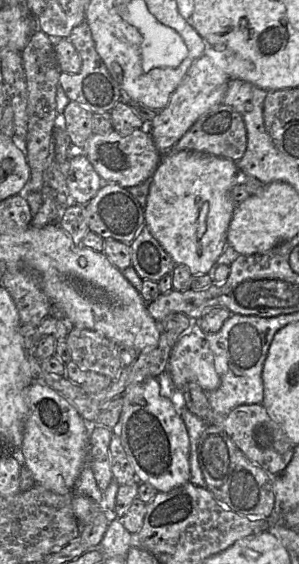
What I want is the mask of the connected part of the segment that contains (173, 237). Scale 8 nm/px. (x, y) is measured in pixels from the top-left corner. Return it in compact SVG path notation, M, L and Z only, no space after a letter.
M191 150L168 152L152 177L147 204L145 224L176 264L188 266L192 275L210 272L227 243L227 231L235 208L230 198L232 186L239 182L239 169L235 161Z

